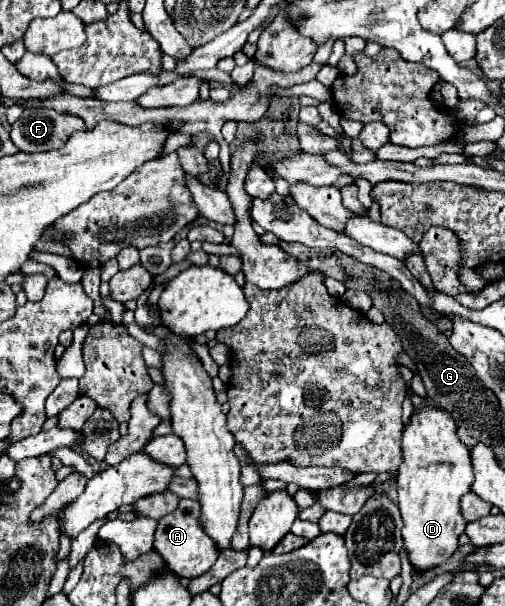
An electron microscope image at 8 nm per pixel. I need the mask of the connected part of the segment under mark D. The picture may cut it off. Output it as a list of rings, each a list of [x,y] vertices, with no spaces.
[[[425,397],[421,407],[413,409],[401,437],[403,463],[397,475],[399,511],[403,517],[403,545],[417,569],[429,569],[445,563],[457,549],[457,539],[465,529],[459,511],[459,499],[471,489],[469,449],[457,437],[453,415]]]

